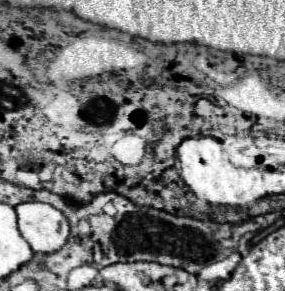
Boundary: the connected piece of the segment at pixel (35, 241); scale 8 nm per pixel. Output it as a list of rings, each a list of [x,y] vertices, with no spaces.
[[[24,202],[16,206],[16,214],[18,230],[34,252],[54,254],[66,244],[70,224],[54,206],[44,202]]]

